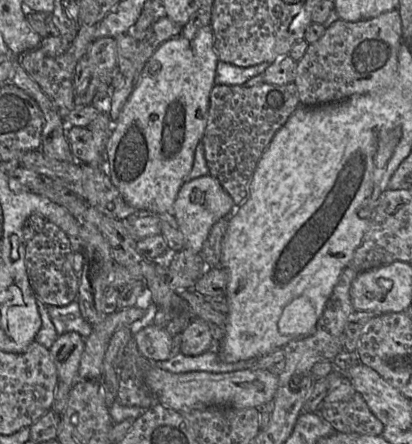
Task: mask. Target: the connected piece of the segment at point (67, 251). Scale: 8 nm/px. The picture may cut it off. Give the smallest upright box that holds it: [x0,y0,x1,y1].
[25,221,79,306]

